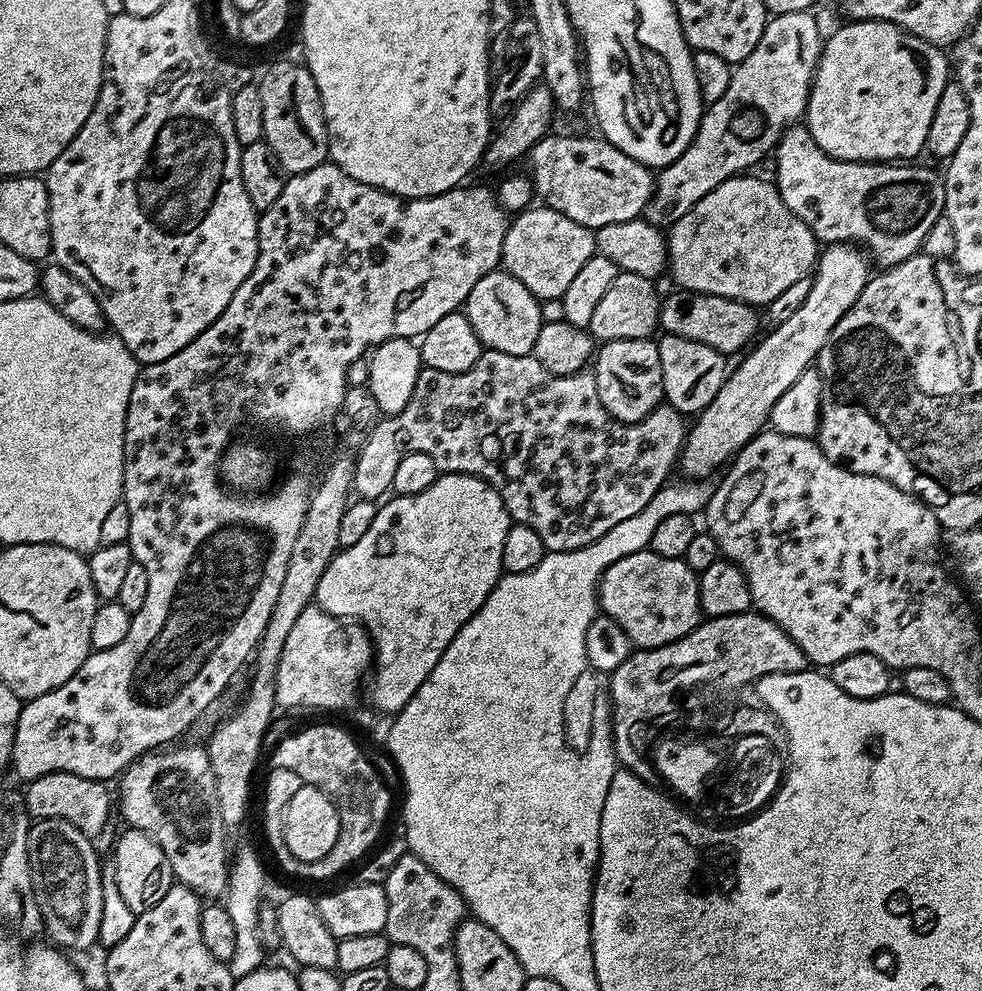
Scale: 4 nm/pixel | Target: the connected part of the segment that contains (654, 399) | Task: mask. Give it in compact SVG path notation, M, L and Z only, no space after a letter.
M618 338L603 341L595 349L590 371L596 378L596 389L602 406L606 406L612 419L618 422L639 424L642 418L665 403L662 358L658 358L658 343L655 339Z

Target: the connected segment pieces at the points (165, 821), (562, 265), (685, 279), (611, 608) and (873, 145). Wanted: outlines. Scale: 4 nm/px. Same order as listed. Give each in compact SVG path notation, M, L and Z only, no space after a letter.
M192 744L189 748L176 748L180 746L168 746L163 750L153 751L151 754L145 754L132 763L131 766L124 769L122 775L119 777L118 785L120 784L120 800L118 796L118 812L124 815L124 824L130 828L137 828L142 830L148 836L153 836L158 842L158 846L162 846L162 850L166 854L166 858L172 867L173 877L179 883L191 888L197 896L201 898L220 898L225 895L228 890L228 876L229 876L229 861L224 861L224 835L226 829L222 822L222 814L218 810L218 794L216 793L216 779L214 778L214 770L210 766L210 758L208 757L207 747Z
M529 206L511 217L500 251L502 268L518 278L518 282L522 282L522 286L526 286L526 290L530 290L530 294L534 294L537 300L559 300L566 294L566 289L578 274L578 270L582 270L582 266L586 266L586 262L590 262L590 258L597 255L596 238L593 229L566 218L566 214L558 214L558 210L547 206L536 207Z
M756 174L731 176L710 190L706 198L699 200L689 212L678 218L676 224L667 229L666 268L669 273L672 271L681 289L725 296L753 306L767 306L774 298L778 298L778 294L782 294L782 290L794 286L798 278L809 275L815 269L818 263L818 241L810 226L806 226L802 218L792 215L771 179L763 180L760 176L752 175Z
M651 550L626 554L600 575L598 608L626 630L637 649L666 646L700 623L700 581L682 558L662 558Z
M857 20L845 23L845 28L840 28L831 37L825 39L824 51L820 53L820 61L816 67L816 76L812 79L812 89L808 95L808 110L806 113L806 127L814 138L814 142L827 156L836 160L862 160L865 162L908 162L919 152L926 148L926 134L930 134L930 118L934 118L934 106L938 106L938 97L942 90L950 83L950 60L944 56L939 47L922 38L904 32L897 24L882 22L881 20Z

